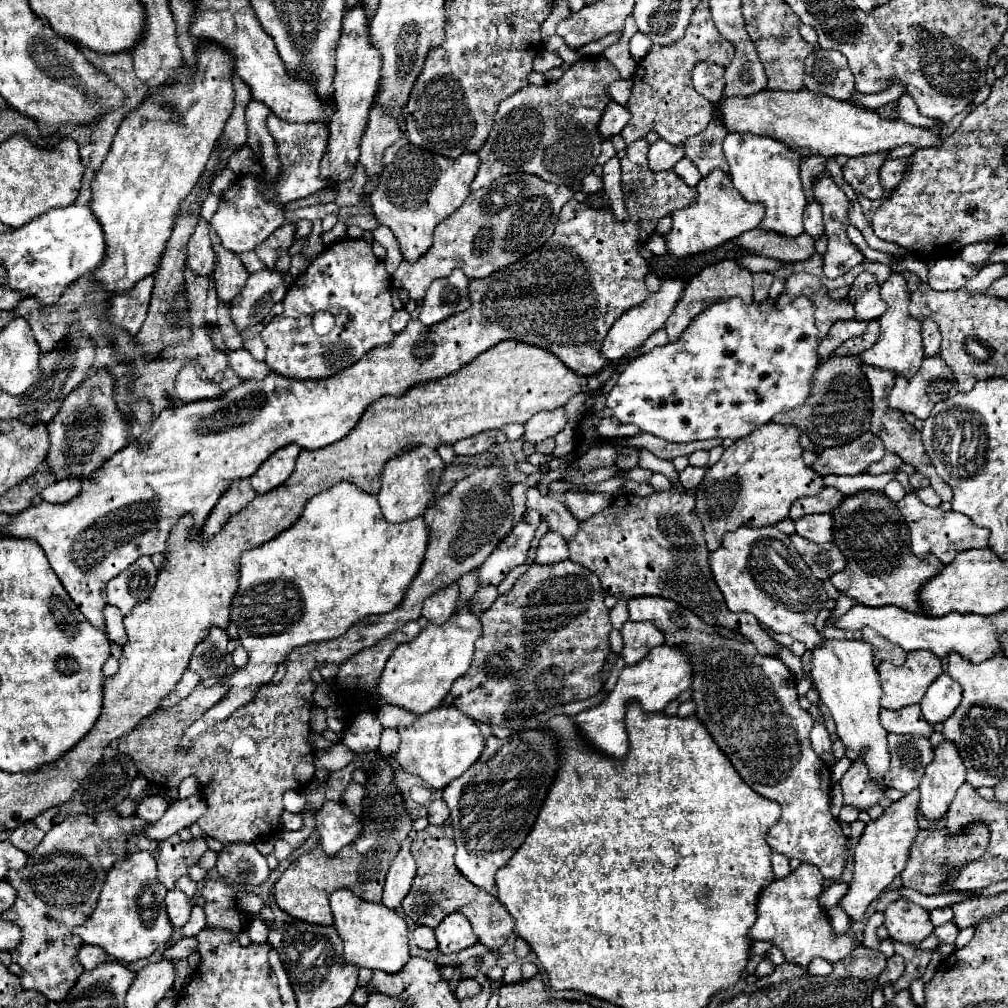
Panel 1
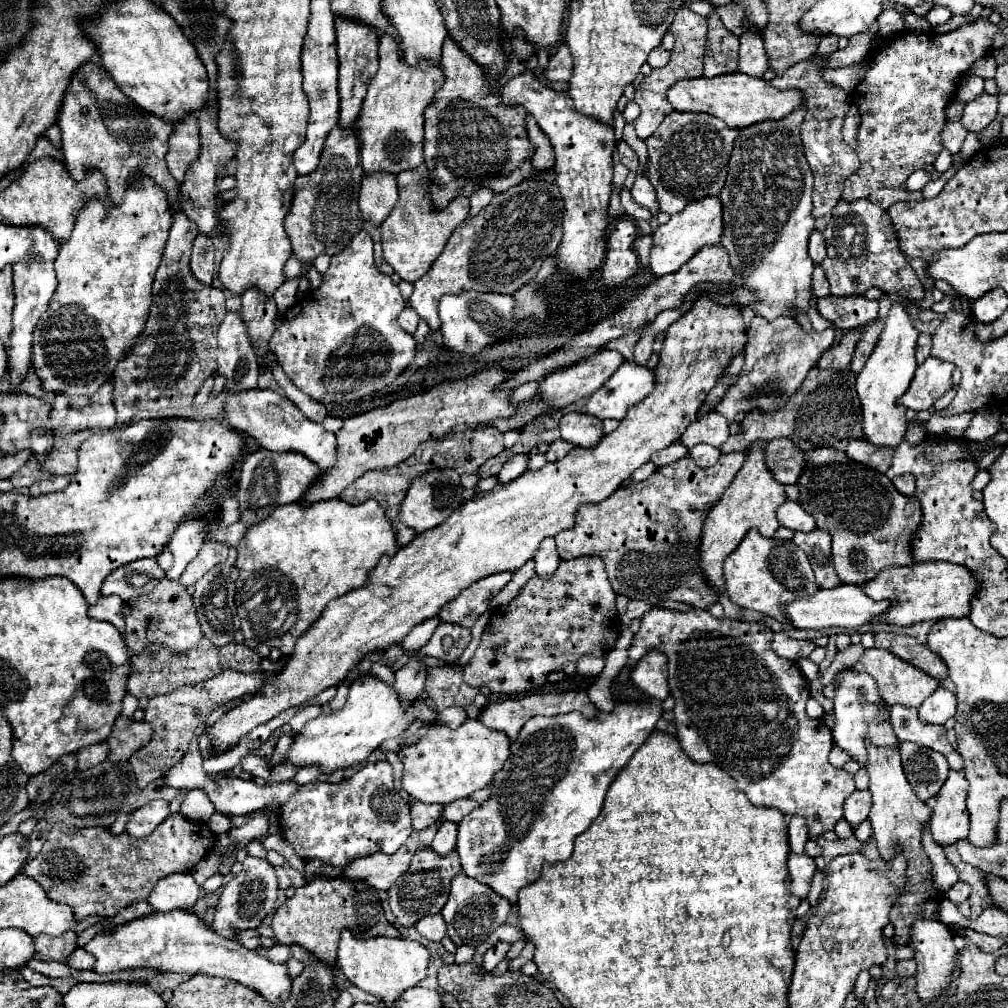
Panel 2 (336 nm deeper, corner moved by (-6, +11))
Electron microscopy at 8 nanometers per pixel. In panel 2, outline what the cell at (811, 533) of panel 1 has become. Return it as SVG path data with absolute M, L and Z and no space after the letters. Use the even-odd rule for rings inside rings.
M785 501L779 509L777 509L777 519L781 527L793 529L793 531L803 531L809 533L815 529L815 519L803 511L803 507L795 501Z

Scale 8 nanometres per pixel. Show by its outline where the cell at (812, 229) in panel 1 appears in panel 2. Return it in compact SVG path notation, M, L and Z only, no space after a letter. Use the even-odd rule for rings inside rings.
M813 231L809 237L809 257L815 265L821 265L825 259L825 239L819 231Z

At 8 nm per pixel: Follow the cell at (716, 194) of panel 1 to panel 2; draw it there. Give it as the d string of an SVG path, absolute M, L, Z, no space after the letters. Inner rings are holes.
M719 197L699 199L697 203L689 203L679 215L671 215L665 225L653 233L653 247L651 247L651 273L655 277L663 277L669 273L677 273L701 247L705 245L719 245L723 233L723 217L721 217L721 203Z

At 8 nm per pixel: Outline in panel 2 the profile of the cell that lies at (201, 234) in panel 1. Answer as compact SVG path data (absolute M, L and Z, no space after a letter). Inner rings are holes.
M197 235L193 241L193 251L191 251L191 273L199 283L211 285L213 273L215 273L215 261L213 261L213 243L211 237L207 235Z

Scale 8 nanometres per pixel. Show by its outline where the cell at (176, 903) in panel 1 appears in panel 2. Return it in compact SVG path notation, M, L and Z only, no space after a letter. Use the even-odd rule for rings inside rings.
M175 873L167 875L167 879L161 879L155 885L155 891L151 891L151 895L147 897L147 901L155 911L161 913L173 909L185 911L191 905L195 905L197 895L199 895L199 885L191 877L191 873Z

